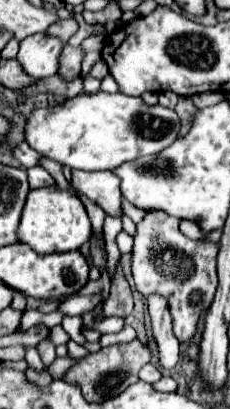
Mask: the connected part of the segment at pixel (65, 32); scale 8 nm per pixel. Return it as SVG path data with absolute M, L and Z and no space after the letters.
M71 17L71 19L59 19L59 21L55 23L55 27L51 27L47 33L55 35L55 37L59 37L59 39L63 39L63 41L67 43L67 39L69 39L71 35L75 35L77 29L79 29L79 25L77 25L77 21Z

